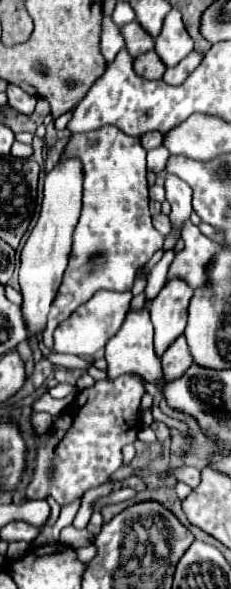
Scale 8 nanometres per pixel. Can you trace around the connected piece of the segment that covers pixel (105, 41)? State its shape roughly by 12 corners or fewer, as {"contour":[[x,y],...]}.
{"contour":[[102,18],[102,56],[112,62],[124,46],[120,26]]}

